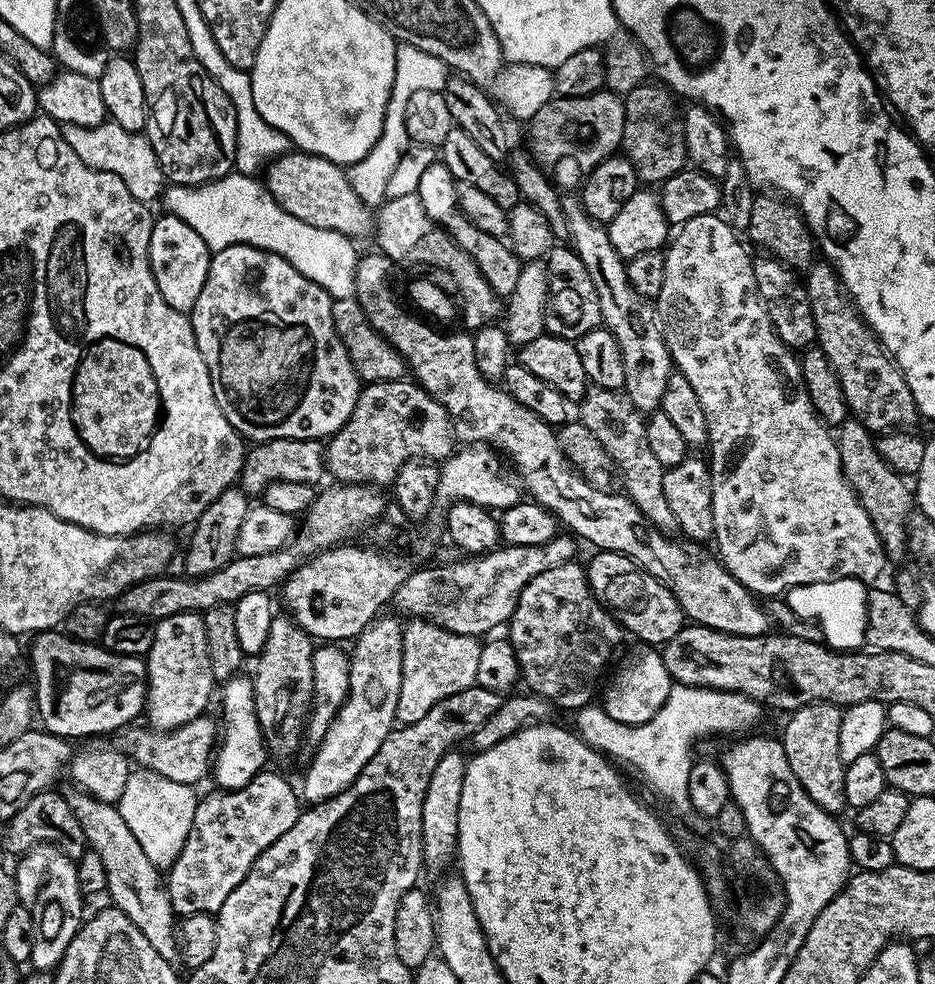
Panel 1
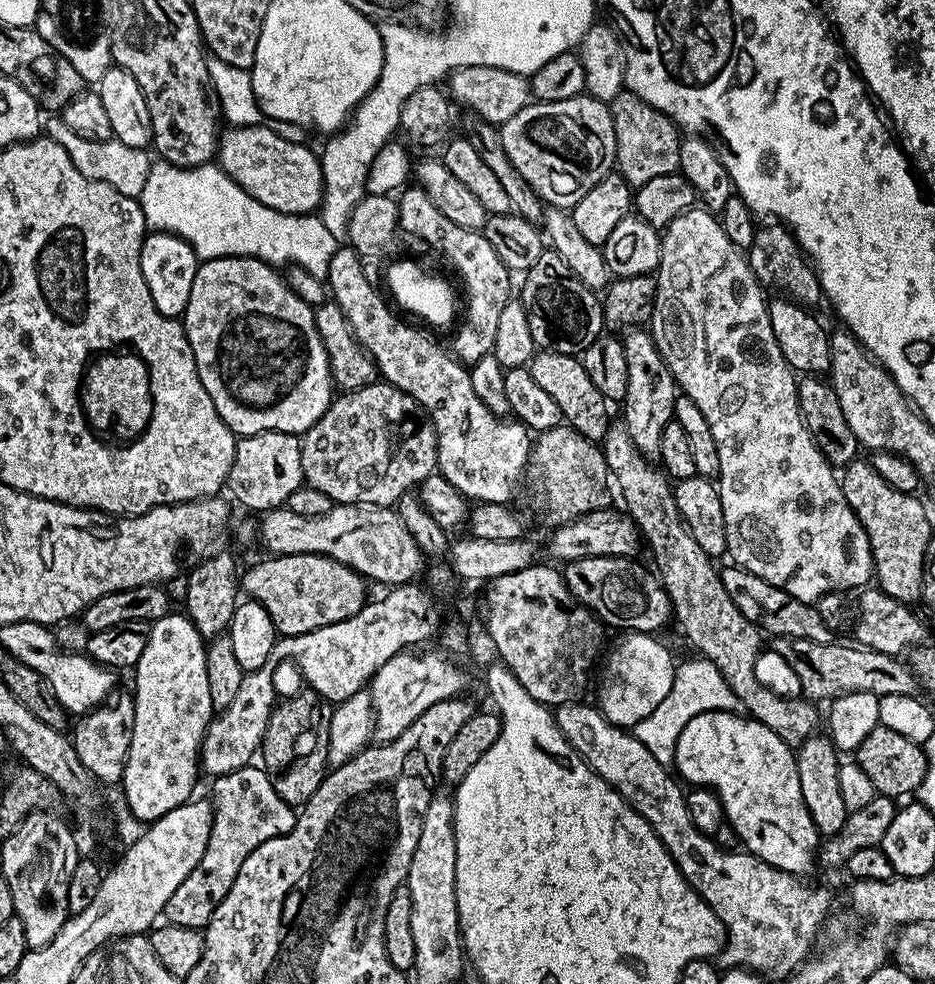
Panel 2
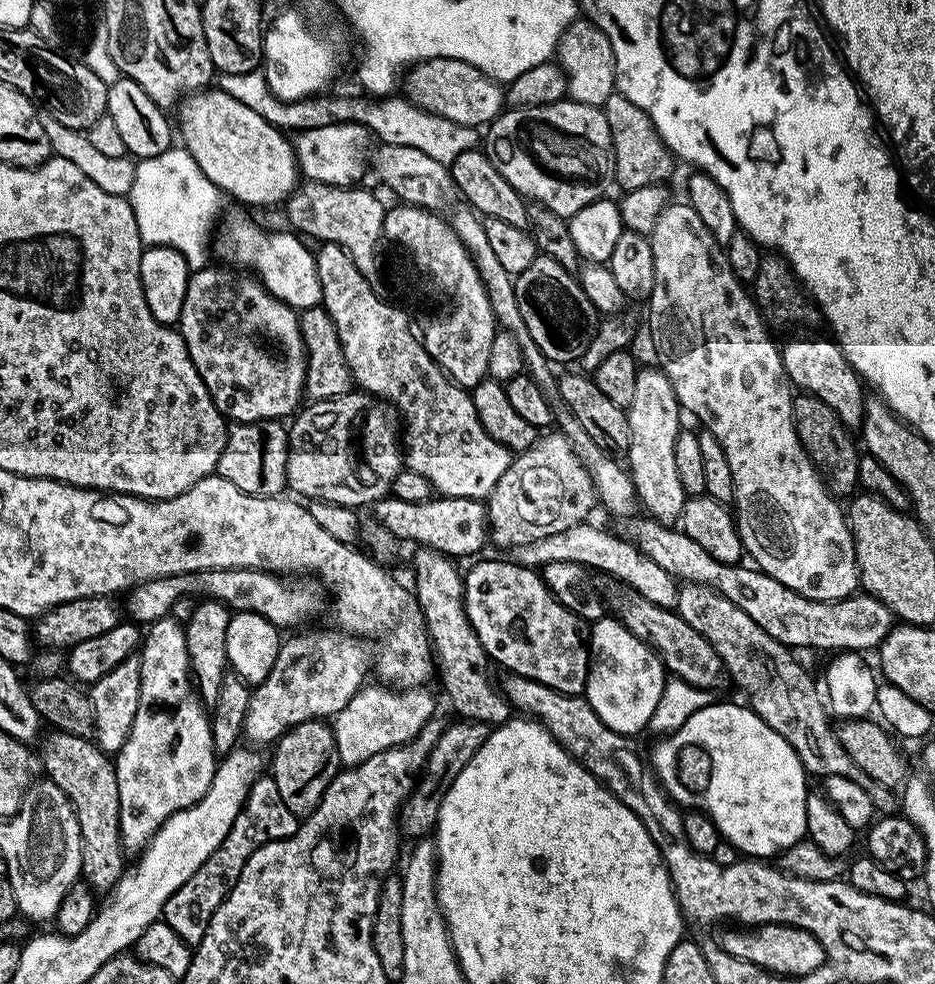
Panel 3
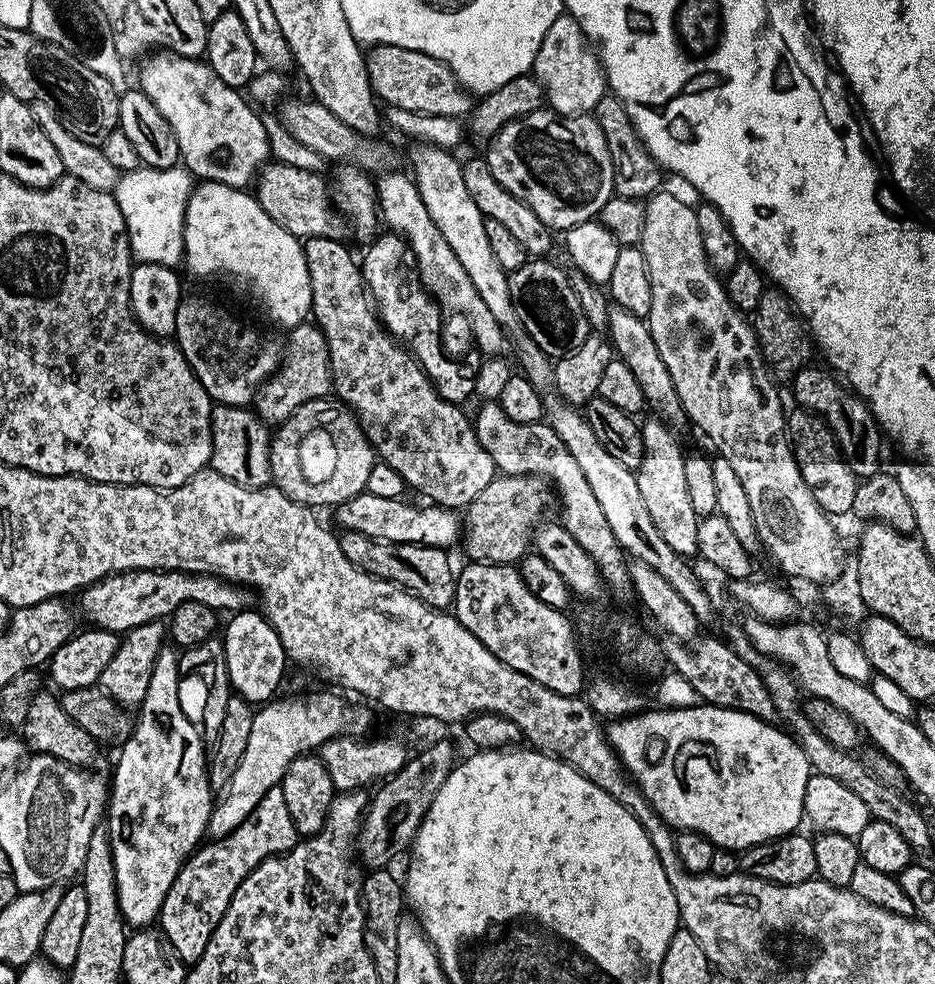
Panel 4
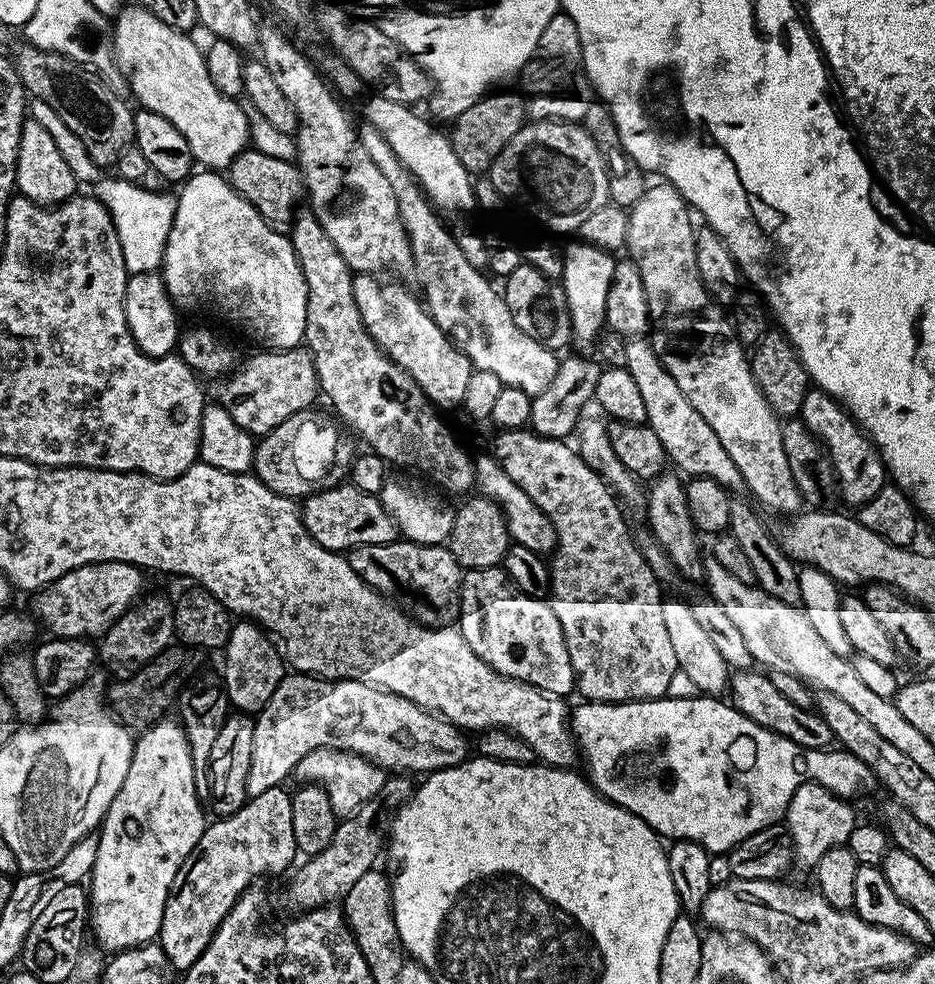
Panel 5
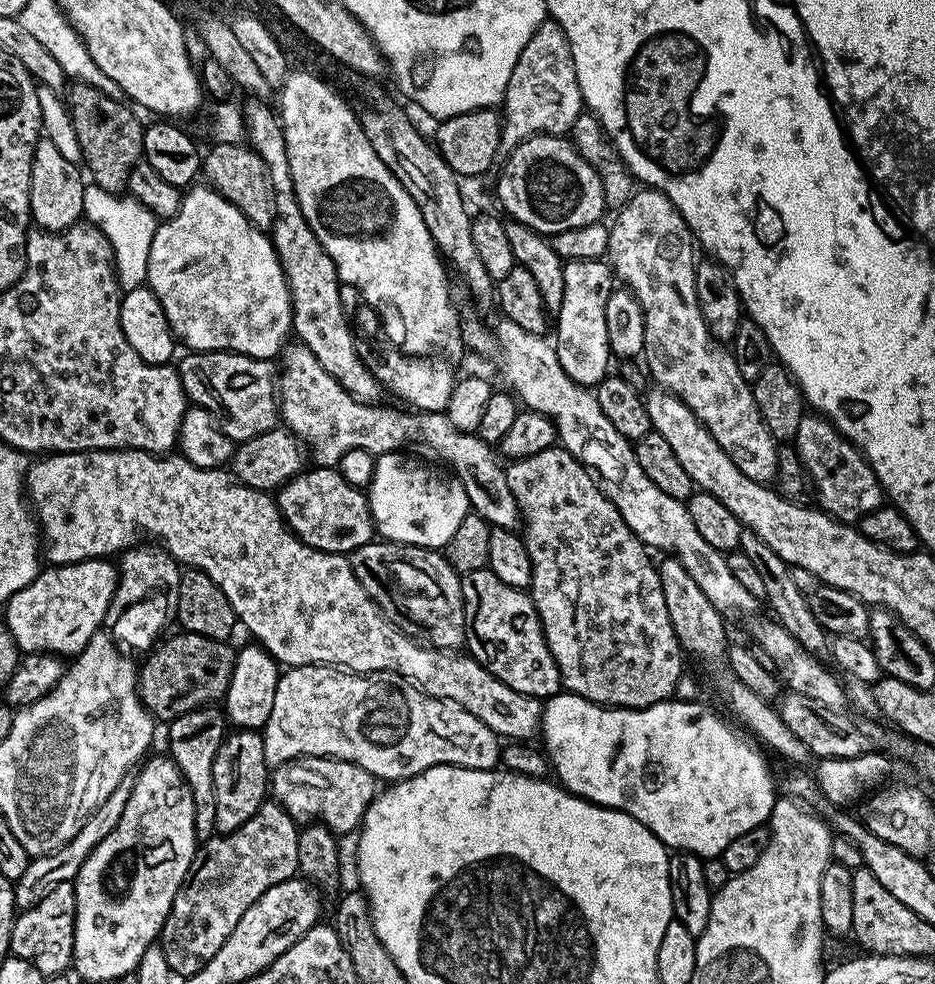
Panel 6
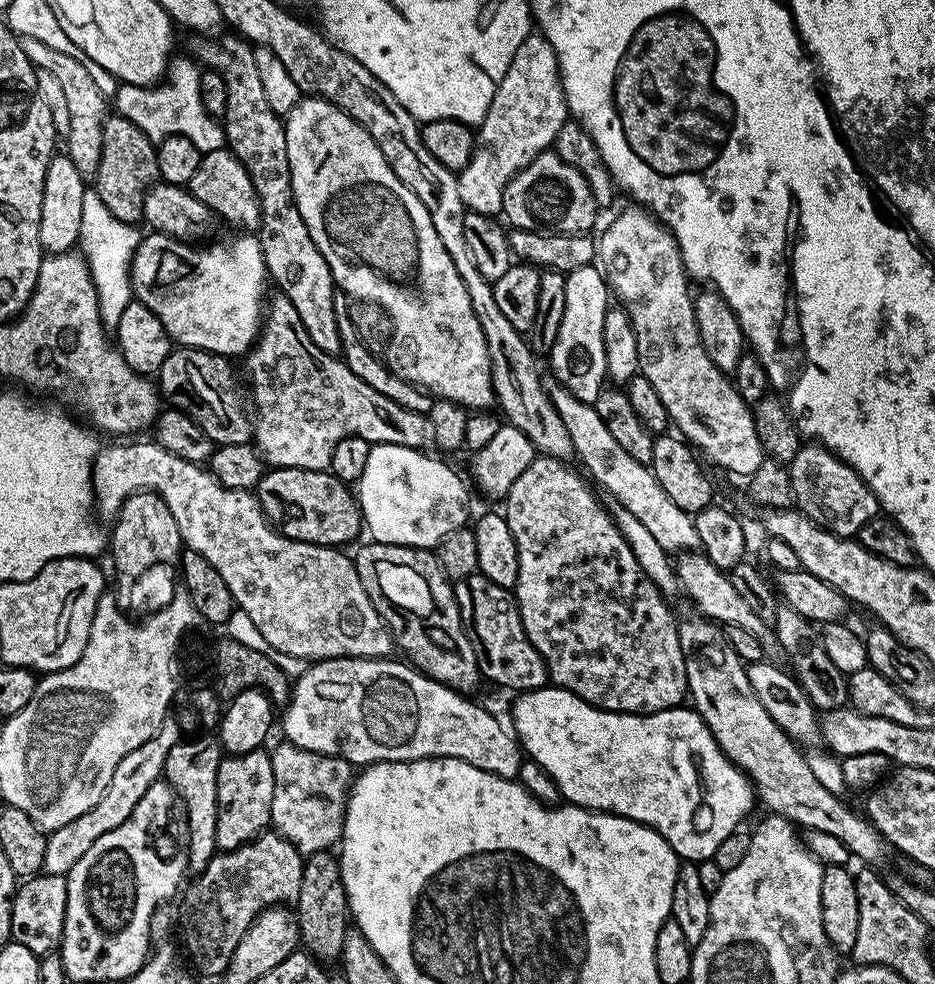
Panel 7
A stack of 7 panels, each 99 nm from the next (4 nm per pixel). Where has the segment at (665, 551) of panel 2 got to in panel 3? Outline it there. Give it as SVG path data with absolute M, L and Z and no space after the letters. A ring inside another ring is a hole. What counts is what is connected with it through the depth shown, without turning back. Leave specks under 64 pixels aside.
M685 583L679 591L675 611L686 622L690 622L690 626L702 634L717 651L725 673L748 695L747 707L756 712L758 718L762 718L762 722L774 730L774 734L782 734L782 738L790 742L805 773L813 777L816 775L817 778L850 778L858 782L866 794L870 794L870 802L877 813L891 813L895 809L892 807L898 804L897 793L868 777L846 754L836 736L834 724L828 721L830 712L822 699L821 689L816 689L811 674L792 657L795 656L793 649L770 638L770 634L766 634L766 630L762 630L762 626L758 626L758 622L754 622L746 610L738 610L738 606L734 606L734 602L730 602L730 598L721 592L701 584L689 583Z

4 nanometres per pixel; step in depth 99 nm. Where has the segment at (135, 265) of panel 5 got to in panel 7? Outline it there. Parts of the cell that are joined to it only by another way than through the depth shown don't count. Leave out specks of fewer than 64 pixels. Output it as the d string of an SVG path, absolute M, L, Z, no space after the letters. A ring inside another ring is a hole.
M85 191L82 198L82 230L79 247L88 262L92 281L96 283L96 297L100 299L100 320L105 329L115 329L118 318L122 318L122 310L126 310L126 306L133 303L130 265L132 255L136 253L136 247L142 239L140 230L137 225L127 224L114 218L114 214L110 214L110 210L102 206L102 198L98 198L96 191Z

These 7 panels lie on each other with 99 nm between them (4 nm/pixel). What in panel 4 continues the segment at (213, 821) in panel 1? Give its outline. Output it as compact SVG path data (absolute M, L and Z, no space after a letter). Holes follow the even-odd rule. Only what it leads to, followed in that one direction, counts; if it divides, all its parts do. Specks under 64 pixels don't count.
M277 786L265 794L262 802L254 806L251 814L231 834L197 847L185 859L162 902L158 917L159 931L163 932L170 946L178 950L178 958L182 958L185 965L196 964L198 958L202 958L241 882L261 862L290 851L297 842L296 827L290 818L290 810L286 810L286 798L282 798L282 790Z

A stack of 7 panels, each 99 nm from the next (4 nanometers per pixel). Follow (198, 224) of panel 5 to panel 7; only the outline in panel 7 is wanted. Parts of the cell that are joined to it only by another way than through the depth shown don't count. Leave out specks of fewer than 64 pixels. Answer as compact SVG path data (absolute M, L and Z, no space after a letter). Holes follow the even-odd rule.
M152 232L141 239L132 255L130 265L130 283L133 297L139 303L154 310L158 322L168 331L169 337L177 345L185 348L201 348L214 352L217 356L236 358L236 355L247 353L256 343L262 331L262 309L266 304L264 280L269 279L268 269L264 267L264 251L260 249L259 239L252 234L240 234L223 248L212 244L209 248L193 246L173 236L163 236Z

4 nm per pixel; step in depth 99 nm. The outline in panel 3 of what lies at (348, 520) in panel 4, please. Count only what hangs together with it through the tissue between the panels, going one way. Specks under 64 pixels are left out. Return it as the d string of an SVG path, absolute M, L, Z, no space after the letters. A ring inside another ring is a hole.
M389 494L389 495L385 496L383 500L376 501L376 503L374 505L374 511L376 511L376 520L378 523L380 523L377 525L379 525L379 527L381 529L383 529L383 531L388 532L391 536L396 537L397 541L404 542L404 540L413 540L413 542L414 542L413 545L419 546L421 548L433 548L436 552L441 552L441 554L443 556L451 556L453 558L461 558L460 556L472 556L473 555L472 557L475 557L477 554L480 554L480 553L475 554L475 552L482 551L484 548L484 543L487 545L490 540L490 537L488 535L488 509L486 507L484 500L471 500L470 498L458 498L457 496L440 496L439 498L433 498L433 499L427 500L426 502L402 502L402 498L398 498L397 496L393 496L393 495Z

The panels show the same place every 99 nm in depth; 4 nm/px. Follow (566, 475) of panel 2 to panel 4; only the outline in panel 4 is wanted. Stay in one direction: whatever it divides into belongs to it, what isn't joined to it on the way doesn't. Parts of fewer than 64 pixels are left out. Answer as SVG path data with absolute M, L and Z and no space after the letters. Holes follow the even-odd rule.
M497 475L490 486L485 486L476 497L468 503L462 512L462 545L467 559L473 564L515 565L529 551L538 525L545 519L544 503L550 496L550 488L543 479L531 476Z

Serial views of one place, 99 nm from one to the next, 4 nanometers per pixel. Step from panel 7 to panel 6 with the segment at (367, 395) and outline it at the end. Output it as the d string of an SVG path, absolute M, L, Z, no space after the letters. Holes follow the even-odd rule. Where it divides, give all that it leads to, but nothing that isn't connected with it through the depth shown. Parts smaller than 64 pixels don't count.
M299 342L285 343L282 349L283 360L284 368L282 364L282 371L278 376L280 420L283 427L287 428L301 445L310 449L311 459L313 456L316 459L313 461L319 467L336 468L342 454L346 454L346 450L366 450L370 455L378 457L385 456L388 452L400 452L407 449L404 447L414 443L415 440L424 440L425 446L433 448L449 464L447 467L451 469L456 479L462 482L468 495L471 511L477 512L493 528L516 530L521 527L522 513L514 498L514 490L510 490L510 482L506 482L505 465L502 463L501 457L494 451L493 445L487 444L475 432L458 430L458 426L454 426L450 422L450 418L443 412L411 412L408 410L399 412L396 408L380 408L379 403L363 404L361 400L355 400L337 380L330 378L330 374L326 374L326 370L322 370L318 358L314 358L314 354L310 354L308 347Z

